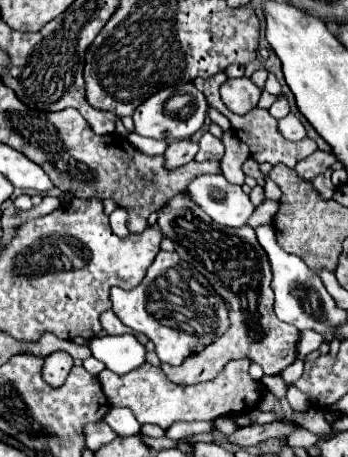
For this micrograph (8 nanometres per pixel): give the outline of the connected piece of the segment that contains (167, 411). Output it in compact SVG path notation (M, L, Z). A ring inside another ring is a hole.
M249 358L231 360L223 368L223 374L219 374L219 378L211 382L201 382L195 386L173 384L163 374L161 368L151 366L147 362L123 376L111 370L103 370L99 374L99 380L111 406L129 408L141 424L157 424L163 430L167 430L173 422L181 422L181 420L207 420L209 422L227 414L251 412L251 408L255 408L261 400L263 384L249 376L249 366L251 366Z

